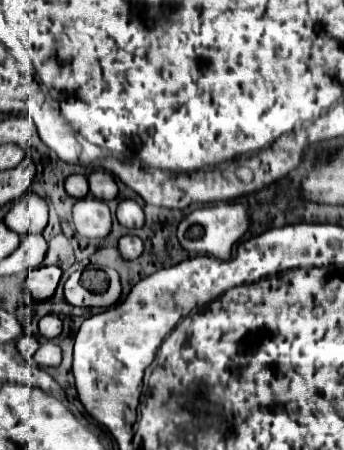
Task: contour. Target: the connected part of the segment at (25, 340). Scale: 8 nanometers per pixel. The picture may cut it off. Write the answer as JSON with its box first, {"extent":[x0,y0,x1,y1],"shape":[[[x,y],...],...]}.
{"extent":[18,335,38,363],"shape":[[[24,335],[18,339],[18,351],[22,353],[22,357],[28,361],[28,363],[34,363],[34,353],[38,349],[38,339],[32,337],[32,335]]]}

